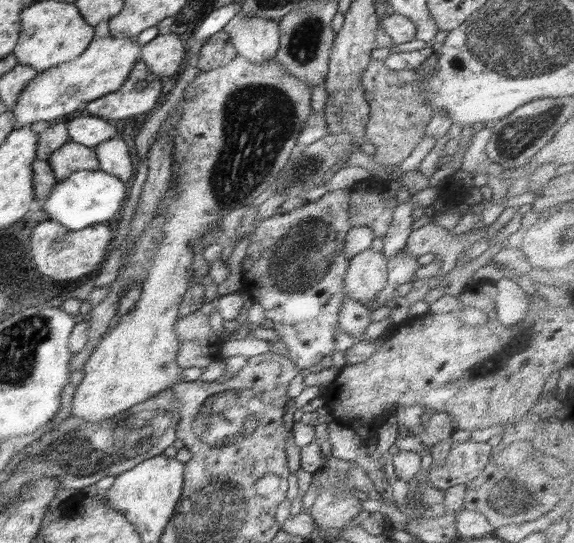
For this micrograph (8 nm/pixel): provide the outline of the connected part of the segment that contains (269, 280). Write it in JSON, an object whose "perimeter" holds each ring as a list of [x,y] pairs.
{"perimeter":[[[333,190],[315,202],[308,201],[289,213],[279,212],[255,225],[257,208],[247,205],[239,225],[243,238],[251,241],[241,292],[265,309],[266,318],[273,321],[272,329],[287,348],[287,358],[300,371],[335,353],[334,336],[345,302],[343,280],[350,262],[343,253],[347,232],[352,228],[347,214],[349,199],[350,190]]]}

